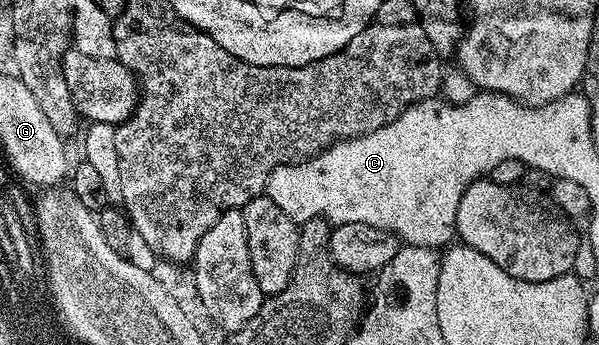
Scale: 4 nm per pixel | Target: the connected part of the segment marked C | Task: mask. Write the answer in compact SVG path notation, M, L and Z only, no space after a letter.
M481 91L476 95L480 96L470 97L465 104L447 104L441 98L420 100L378 130L351 140L337 140L308 160L278 166L268 176L266 195L301 226L321 218L332 226L362 222L394 233L404 244L443 249L451 245L456 236L455 215L462 194L475 180L491 174L498 162L518 158L527 167L541 168L552 176L560 172L556 160L544 164L544 156L540 156L540 148L544 148L548 140L544 140L544 120L540 120L540 128L536 128L536 116L544 116L544 112L497 92Z

